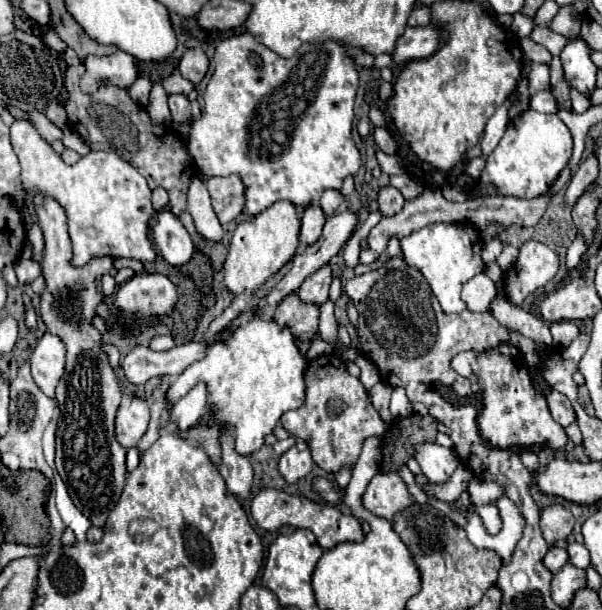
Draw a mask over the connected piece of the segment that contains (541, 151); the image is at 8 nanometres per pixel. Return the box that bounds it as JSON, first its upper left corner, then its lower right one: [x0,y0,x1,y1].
[481,110,573,198]

